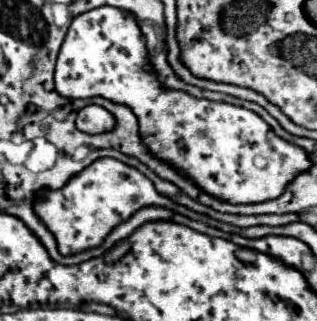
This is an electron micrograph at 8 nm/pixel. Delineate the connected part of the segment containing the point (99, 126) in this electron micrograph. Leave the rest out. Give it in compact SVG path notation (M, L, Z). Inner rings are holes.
M85 106L83 110L79 110L77 114L77 128L81 132L87 134L101 134L101 132L109 132L115 124L115 118L111 112L107 112L101 106Z

